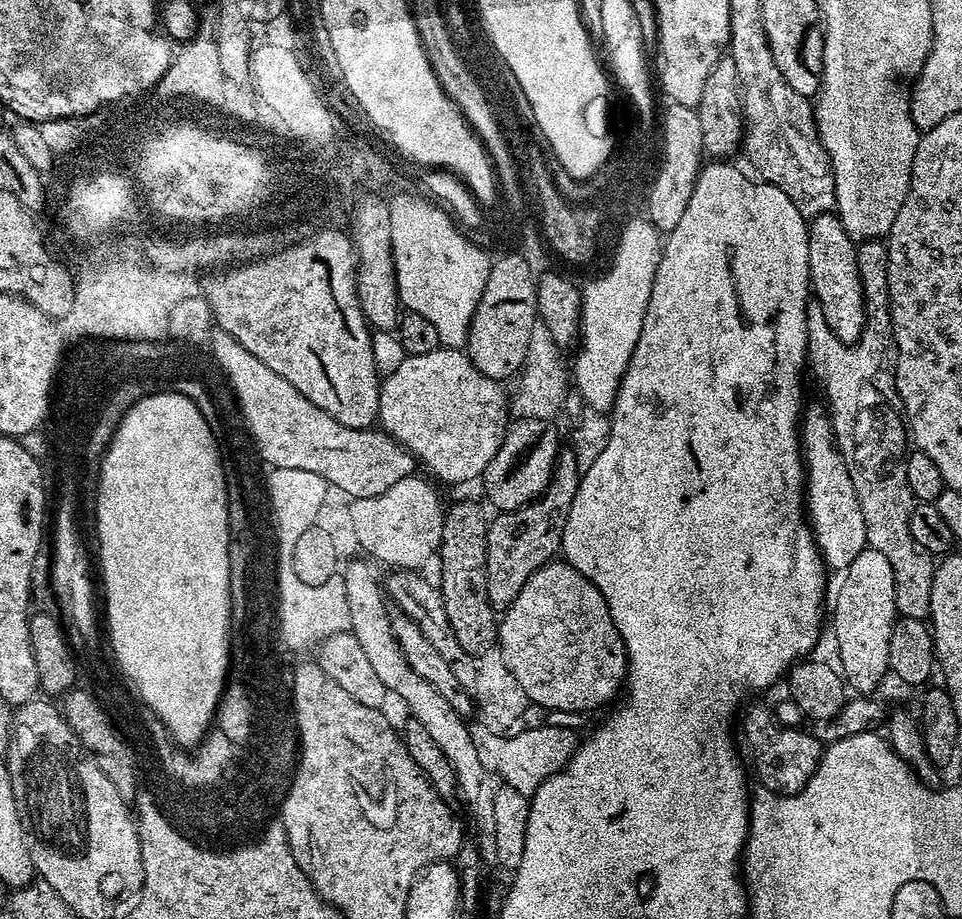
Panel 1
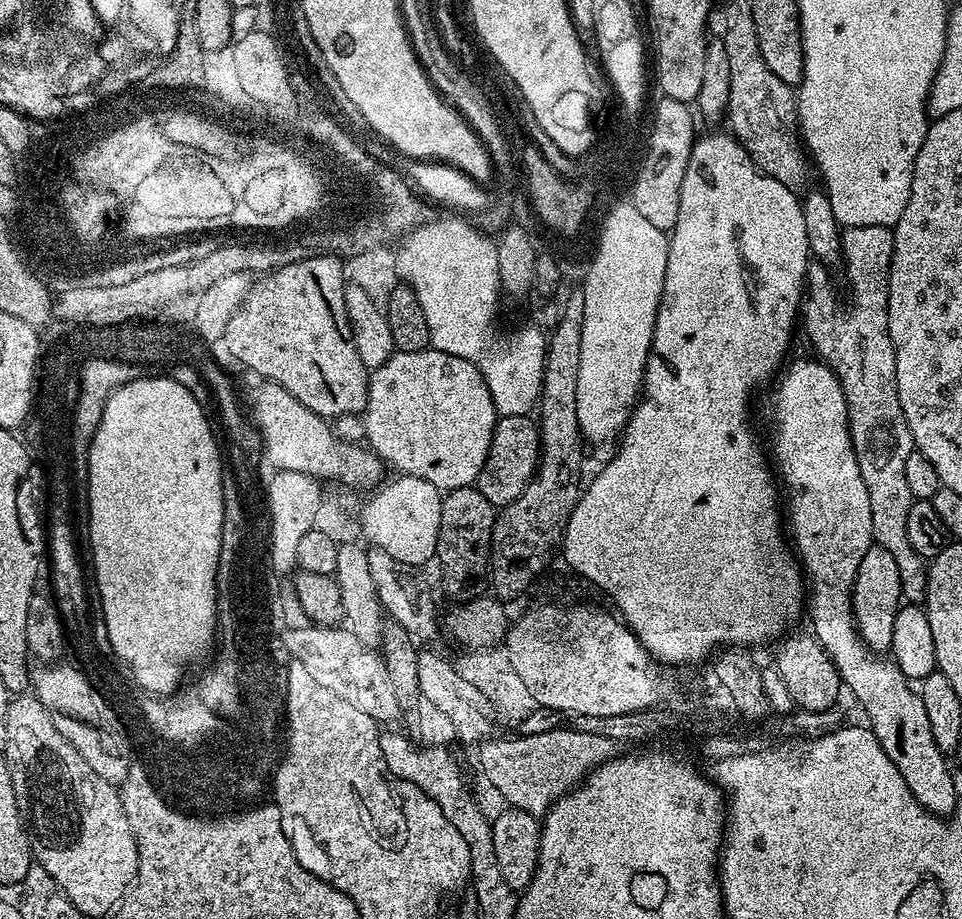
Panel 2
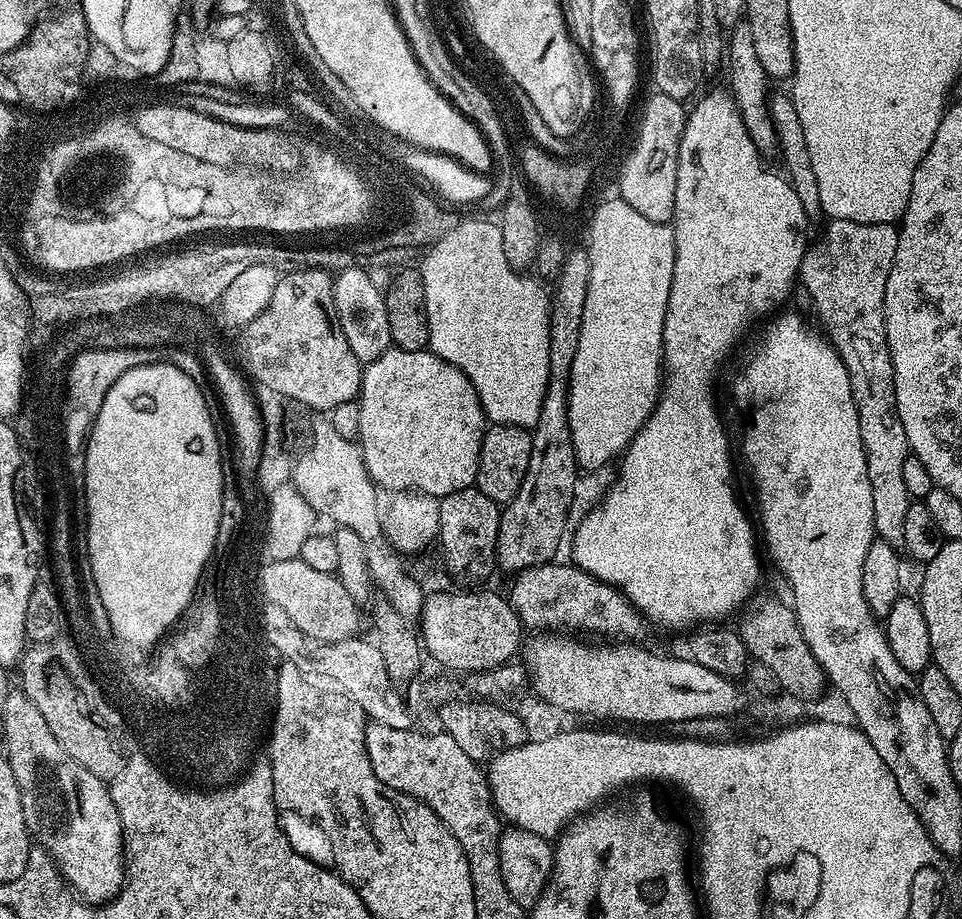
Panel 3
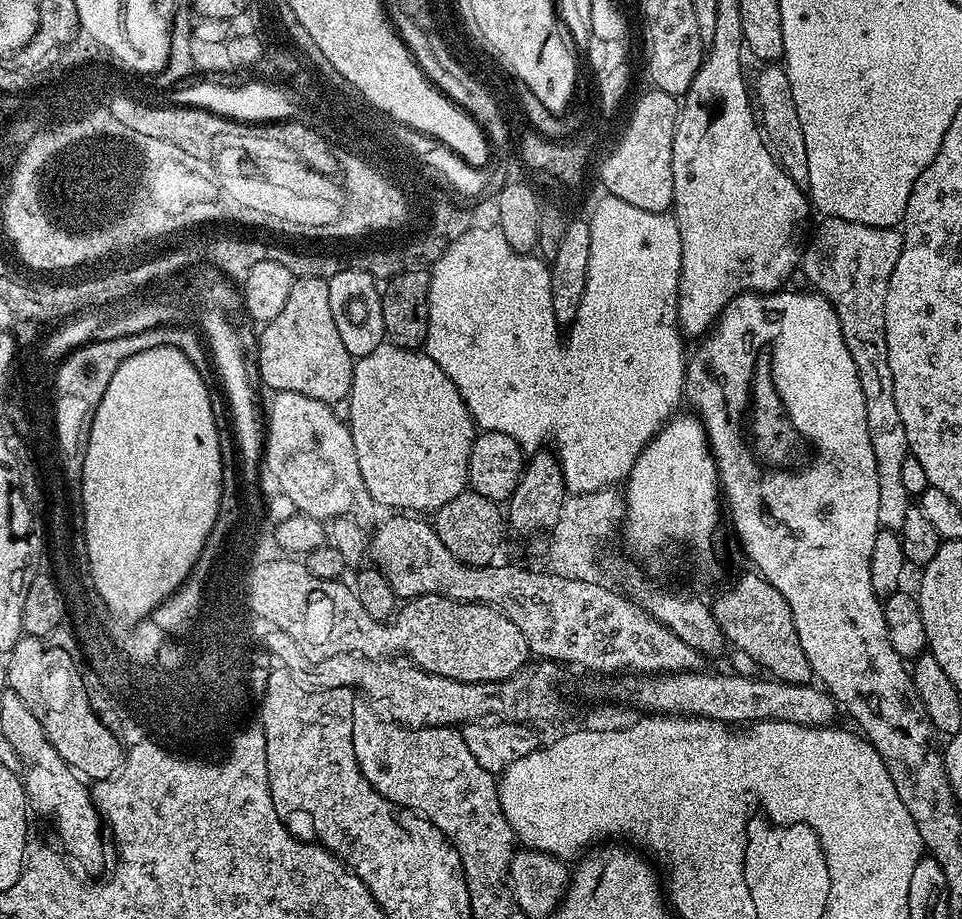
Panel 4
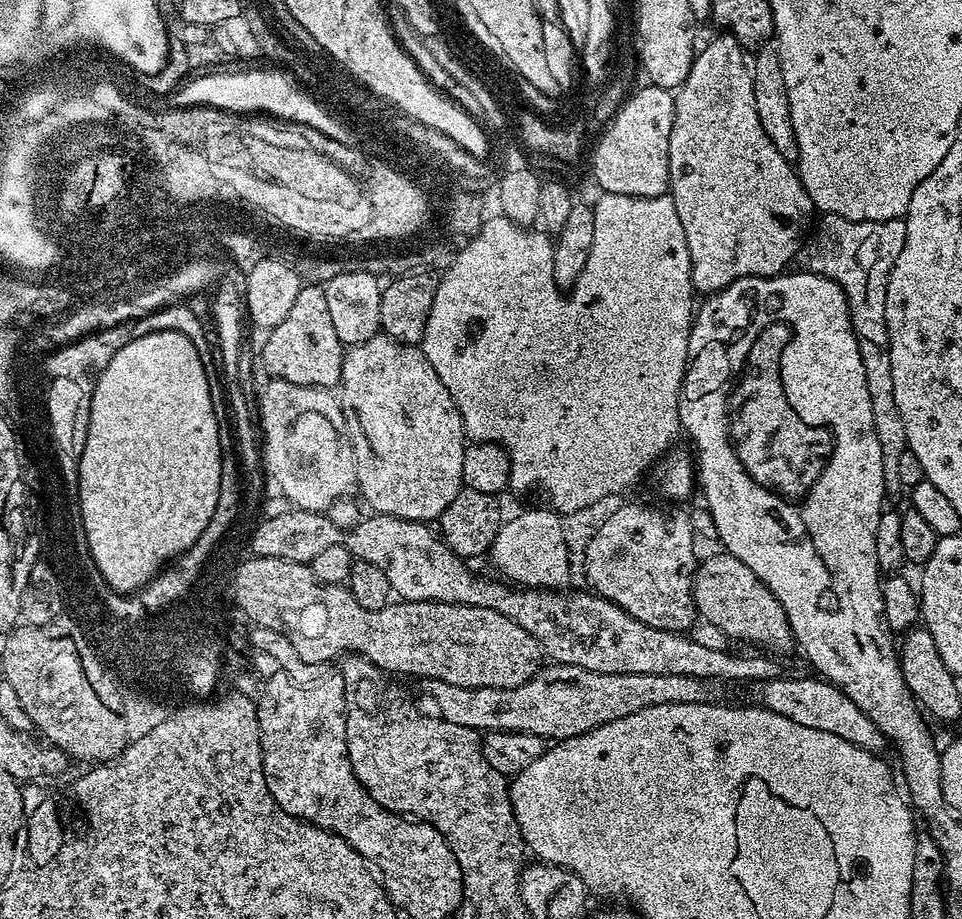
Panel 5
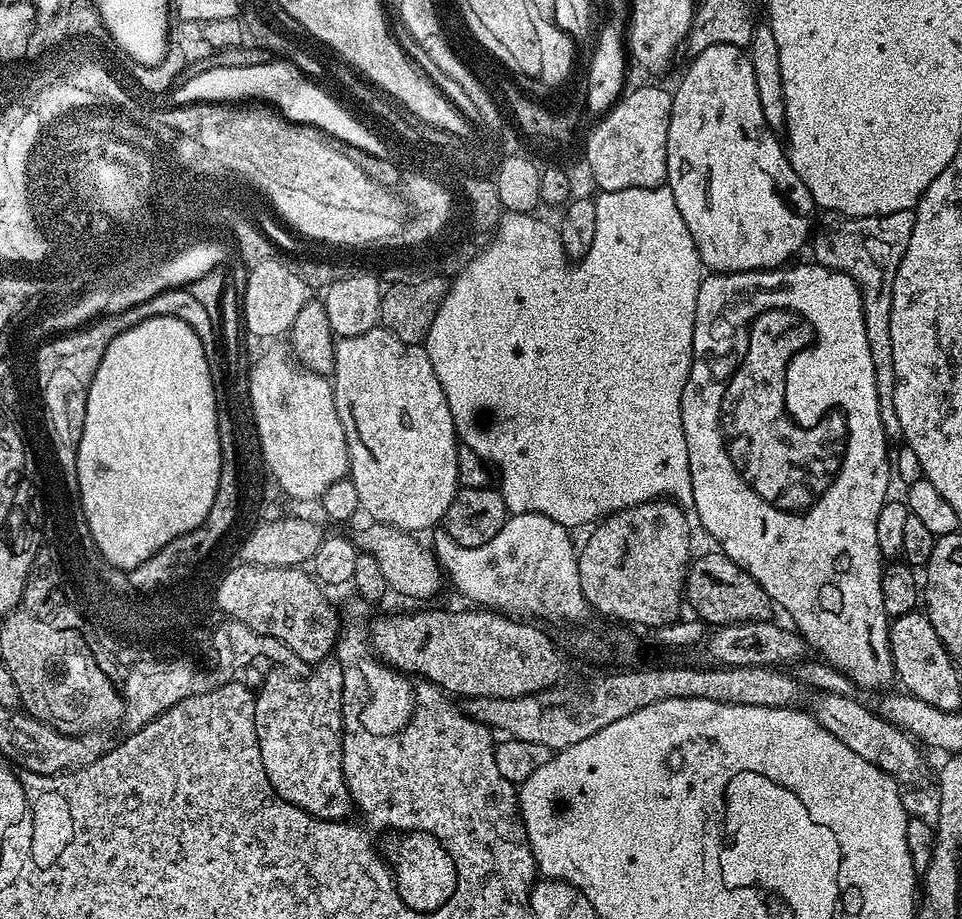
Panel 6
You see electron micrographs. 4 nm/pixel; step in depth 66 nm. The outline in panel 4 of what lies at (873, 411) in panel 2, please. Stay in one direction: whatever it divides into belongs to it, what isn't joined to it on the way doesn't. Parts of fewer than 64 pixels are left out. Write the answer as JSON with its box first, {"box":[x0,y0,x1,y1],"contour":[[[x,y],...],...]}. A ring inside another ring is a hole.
{"box":[802,216,910,530],"contour":[[[824,216],[821,221],[803,249],[802,272],[804,268],[805,278],[812,283],[809,285],[834,306],[850,358],[854,358],[854,366],[858,366],[858,382],[862,382],[862,398],[866,398],[866,426],[870,426],[870,446],[874,446],[878,472],[878,522],[885,528],[899,530],[910,507],[908,491],[902,486],[902,462],[910,453],[906,426],[902,426],[894,402],[884,307],[890,274],[894,274],[894,262],[898,262],[898,254],[902,254],[904,237],[899,227],[875,228],[846,222],[837,216]]]}

